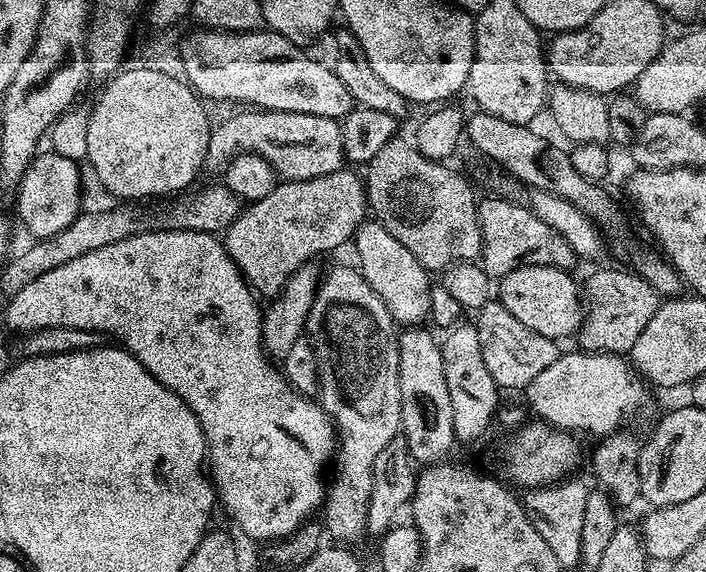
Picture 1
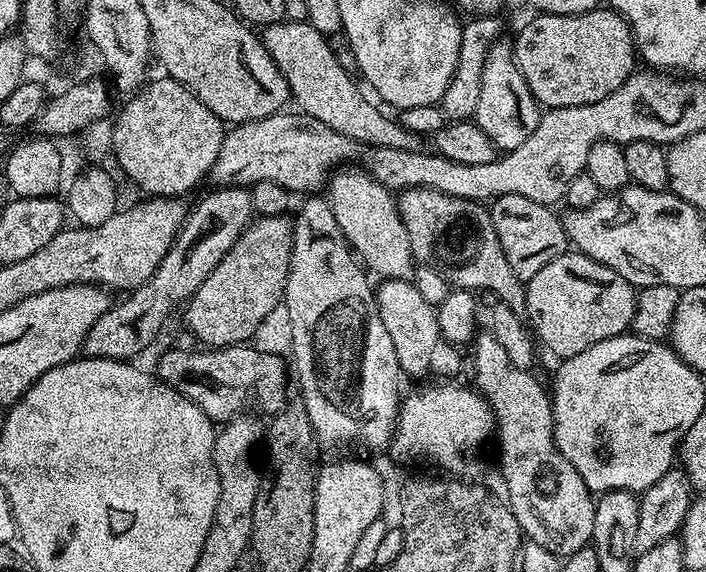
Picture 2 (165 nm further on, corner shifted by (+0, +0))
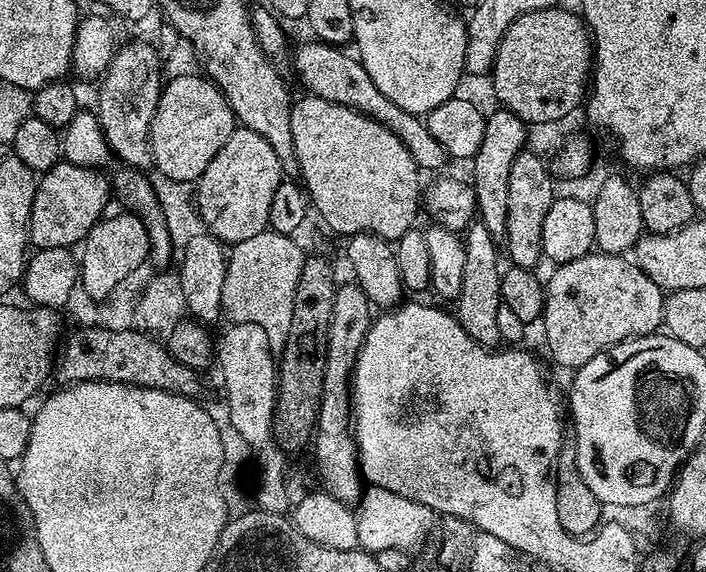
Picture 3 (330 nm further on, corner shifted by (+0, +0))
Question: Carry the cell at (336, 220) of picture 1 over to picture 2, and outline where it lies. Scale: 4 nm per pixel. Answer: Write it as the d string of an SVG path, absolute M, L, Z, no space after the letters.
M287 215L256 216L240 235L238 242L234 242L226 258L222 258L222 262L218 262L218 266L210 270L206 282L198 286L198 290L183 309L184 320L188 323L189 330L204 343L201 345L209 349L229 348L232 344L248 342L252 332L258 329L262 318L282 303L284 284L288 280L288 267L292 257L292 226L293 221Z

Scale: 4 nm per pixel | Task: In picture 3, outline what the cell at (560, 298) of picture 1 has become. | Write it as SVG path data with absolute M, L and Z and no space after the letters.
M592 250L587 255L574 258L573 261L567 261L564 264L557 263L552 269L552 277L546 280L544 287L544 308L542 315L542 323L544 322L544 340L548 343L548 352L552 355L552 360L556 364L561 364L564 368L575 370L583 366L586 362L590 362L590 358L594 358L594 354L606 352L615 344L621 344L623 340L635 340L638 336L651 336L664 323L664 298L665 289L659 288L647 274L642 271L636 263L634 263L627 255L609 254L599 250Z

